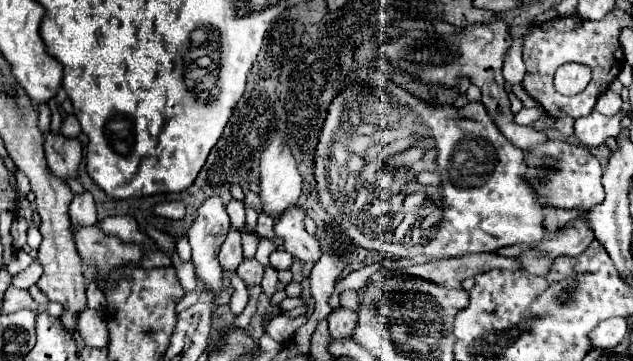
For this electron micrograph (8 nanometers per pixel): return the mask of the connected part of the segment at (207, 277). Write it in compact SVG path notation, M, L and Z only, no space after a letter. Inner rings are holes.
M220 196L206 198L198 208L192 226L188 228L188 240L192 246L192 264L196 268L196 278L202 280L210 292L218 292L222 288L222 268L218 264L218 250L222 246L222 240L226 240L228 230L230 230L230 220Z

